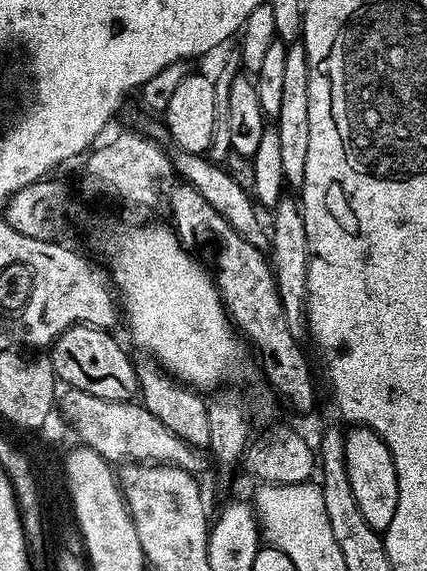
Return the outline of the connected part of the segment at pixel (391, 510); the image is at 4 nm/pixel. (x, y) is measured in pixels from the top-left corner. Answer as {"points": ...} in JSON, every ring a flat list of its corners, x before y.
{"points":[[354,426,349,430,351,432,345,433,344,458,353,497,356,498,356,505,360,506,360,514,364,514,364,522,368,522,368,526,372,526,377,532,385,533,396,515,398,501,396,466,392,462,392,454,386,443,370,428]]}

